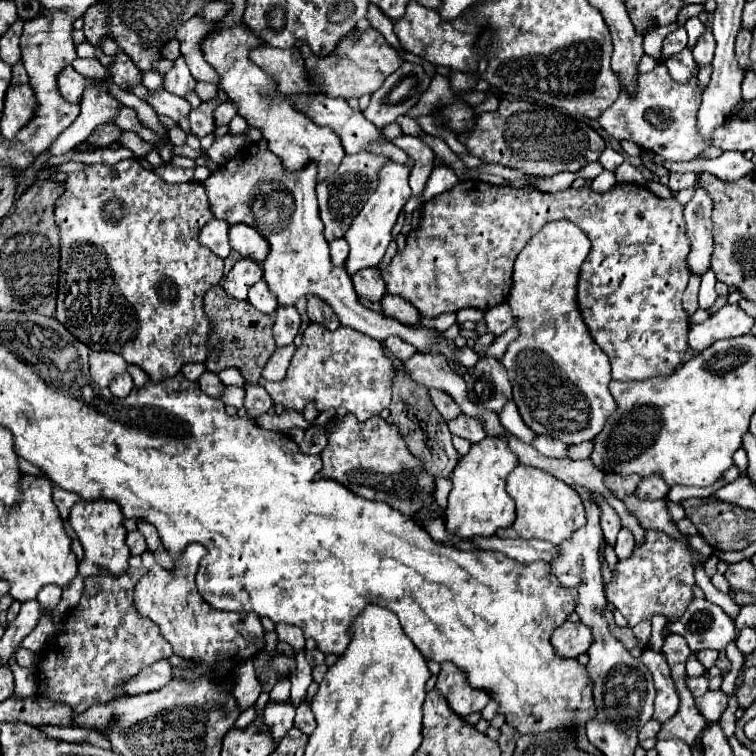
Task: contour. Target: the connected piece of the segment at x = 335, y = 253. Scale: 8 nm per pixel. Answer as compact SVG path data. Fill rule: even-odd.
M337 238L337 240L329 242L329 246L331 246L331 260L333 260L333 264L343 266L345 256L349 254L349 246L345 244L345 240L343 238Z

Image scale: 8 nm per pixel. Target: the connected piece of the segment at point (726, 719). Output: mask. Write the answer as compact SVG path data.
M740 673L736 679L734 691L729 696L728 708L725 710L725 712L722 714L719 720L720 726L724 734L727 736L727 738L734 735L735 732L735 724L736 724L735 712L739 708L736 698L736 693L739 689L741 682L742 682L742 677Z

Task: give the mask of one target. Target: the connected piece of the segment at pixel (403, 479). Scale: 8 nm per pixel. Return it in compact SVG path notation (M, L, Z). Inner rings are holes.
M345 414L335 420L335 424L327 430L327 446L321 452L321 460L323 470L315 476L315 480L331 478L349 488L353 494L391 504L395 510L401 510L411 518L421 510L435 510L433 516L443 514L443 508L433 498L433 476L425 470L425 464L409 452L399 428L385 422L381 416L359 422L353 414Z

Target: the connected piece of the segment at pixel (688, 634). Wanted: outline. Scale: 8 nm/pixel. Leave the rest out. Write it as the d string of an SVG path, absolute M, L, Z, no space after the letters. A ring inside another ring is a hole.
M693 598L681 620L671 624L671 632L683 636L693 652L705 648L721 652L735 640L735 622L705 598Z

